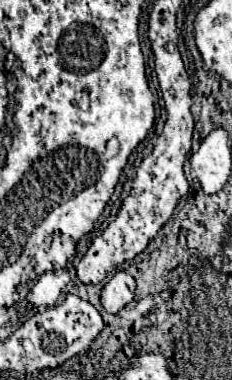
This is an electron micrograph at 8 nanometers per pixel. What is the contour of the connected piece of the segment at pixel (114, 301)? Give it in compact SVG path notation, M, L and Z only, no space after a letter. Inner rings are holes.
M117 271L101 293L101 303L107 313L119 313L125 305L133 301L135 291L135 279L127 271Z

